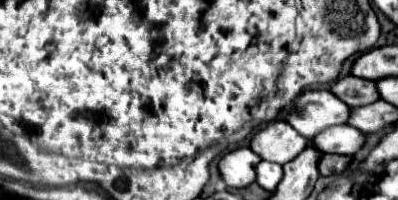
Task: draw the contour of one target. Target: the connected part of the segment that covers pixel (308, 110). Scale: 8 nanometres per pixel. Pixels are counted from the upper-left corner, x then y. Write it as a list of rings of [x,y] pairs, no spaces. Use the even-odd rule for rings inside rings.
[[[305,90],[287,112],[287,122],[307,140],[327,126],[345,124],[349,108],[329,90]]]

